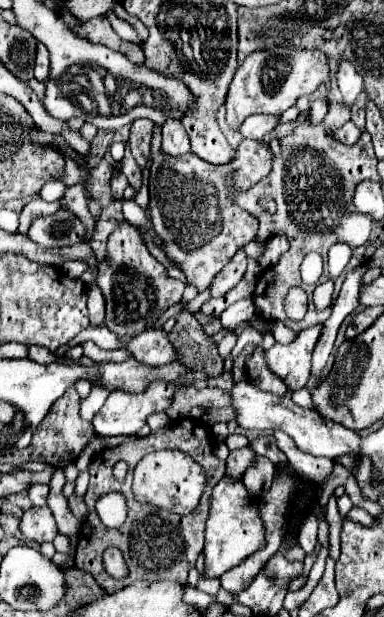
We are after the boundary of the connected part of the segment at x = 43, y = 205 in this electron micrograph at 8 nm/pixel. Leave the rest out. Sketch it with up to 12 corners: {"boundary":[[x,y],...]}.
{"boundary":[[30,200],[20,212],[18,232],[26,235],[34,217],[54,214],[60,202]]}

